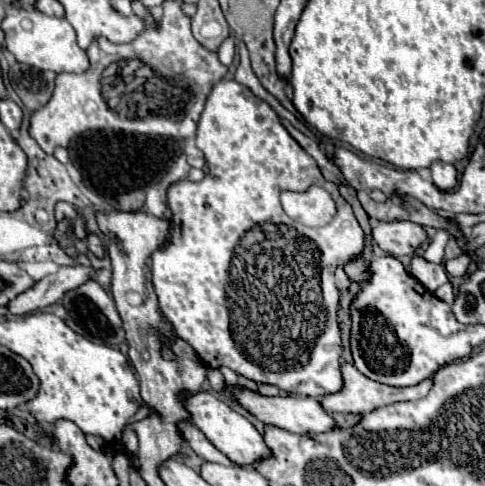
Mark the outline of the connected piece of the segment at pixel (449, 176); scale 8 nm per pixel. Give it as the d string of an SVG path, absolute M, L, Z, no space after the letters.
M433 162L431 178L435 186L439 186L441 190L451 190L457 186L457 170L453 164L447 164L447 162Z

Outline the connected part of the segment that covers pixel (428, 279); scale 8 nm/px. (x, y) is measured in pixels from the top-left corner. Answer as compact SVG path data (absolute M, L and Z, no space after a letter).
M415 256L411 260L411 268L409 268L409 274L413 278L417 278L429 292L437 290L439 286L443 286L447 282L447 272L441 264L433 264L433 262L427 262L425 258L421 256Z

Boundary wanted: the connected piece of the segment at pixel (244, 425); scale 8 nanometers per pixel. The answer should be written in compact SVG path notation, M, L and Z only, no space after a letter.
M199 392L195 396L189 394L187 410L191 412L193 426L197 426L209 438L209 442L237 466L253 466L255 462L259 462L263 458L271 458L271 450L267 450L267 444L263 442L263 436L255 430L255 426L245 416L241 416L239 412L229 408L215 394L209 394L209 392Z

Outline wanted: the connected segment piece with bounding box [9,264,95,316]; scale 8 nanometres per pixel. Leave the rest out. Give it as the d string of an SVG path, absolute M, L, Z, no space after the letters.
M61 266L59 272L39 280L33 288L19 294L13 302L9 302L9 312L15 316L35 312L39 308L45 308L49 304L55 304L63 298L67 290L73 290L75 286L81 286L83 282L91 280L95 276L95 268L91 266Z

